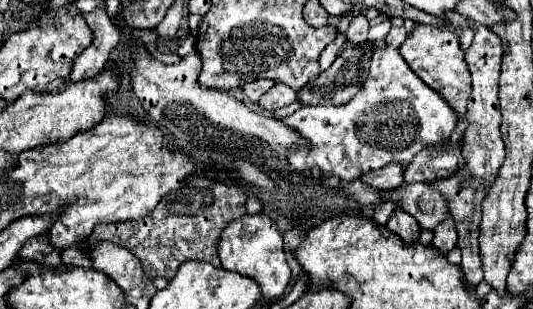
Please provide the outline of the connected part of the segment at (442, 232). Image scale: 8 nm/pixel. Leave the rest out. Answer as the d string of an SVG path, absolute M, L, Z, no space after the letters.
M447 215L445 221L441 221L437 227L435 227L435 237L433 237L433 245L437 249L441 249L443 253L447 253L449 249L453 249L457 245L457 231L455 231L455 225L453 225L453 219L451 215Z

